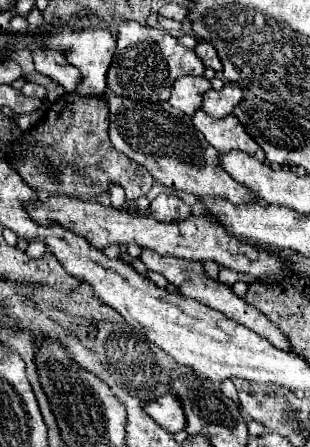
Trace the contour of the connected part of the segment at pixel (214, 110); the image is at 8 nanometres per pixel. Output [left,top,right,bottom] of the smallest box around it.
[200,84,242,118]

